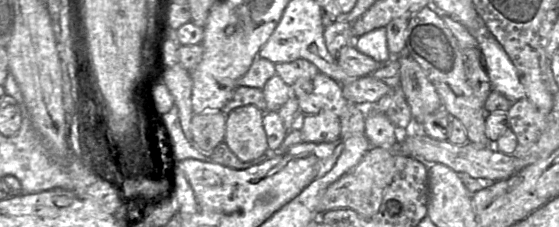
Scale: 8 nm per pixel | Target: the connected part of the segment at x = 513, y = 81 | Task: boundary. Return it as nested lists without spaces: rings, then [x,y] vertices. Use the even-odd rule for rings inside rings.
[[[488,33],[485,36],[477,36],[476,40],[485,58],[492,90],[501,93],[512,102],[526,98],[516,67],[497,39]]]

